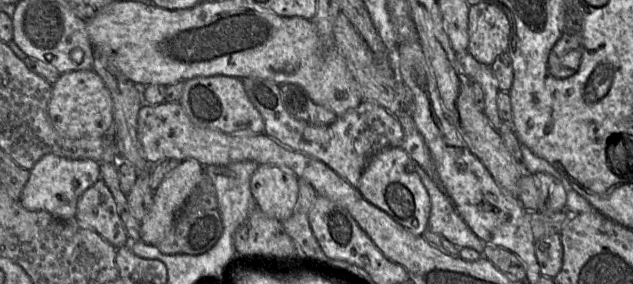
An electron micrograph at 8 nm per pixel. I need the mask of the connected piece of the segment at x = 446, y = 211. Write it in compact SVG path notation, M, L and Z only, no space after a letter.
M415 164L415 169L430 198L428 230L442 235L459 248L468 247L482 253L486 243L480 240L467 226L451 200L436 185L429 174L420 165Z

